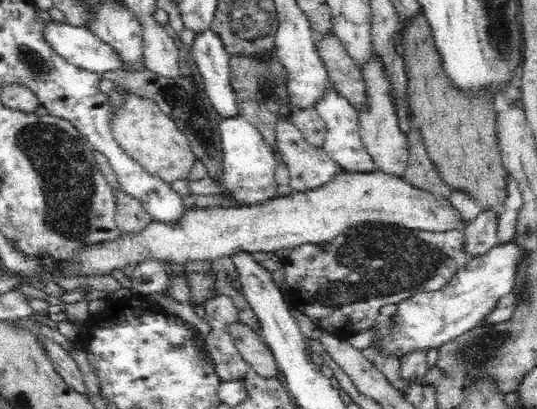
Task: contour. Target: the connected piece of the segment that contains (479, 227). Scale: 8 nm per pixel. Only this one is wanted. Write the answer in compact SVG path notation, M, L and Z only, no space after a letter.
M481 211L472 223L462 229L465 237L463 241L464 251L475 258L498 245L498 226L499 215L496 215L495 211Z

